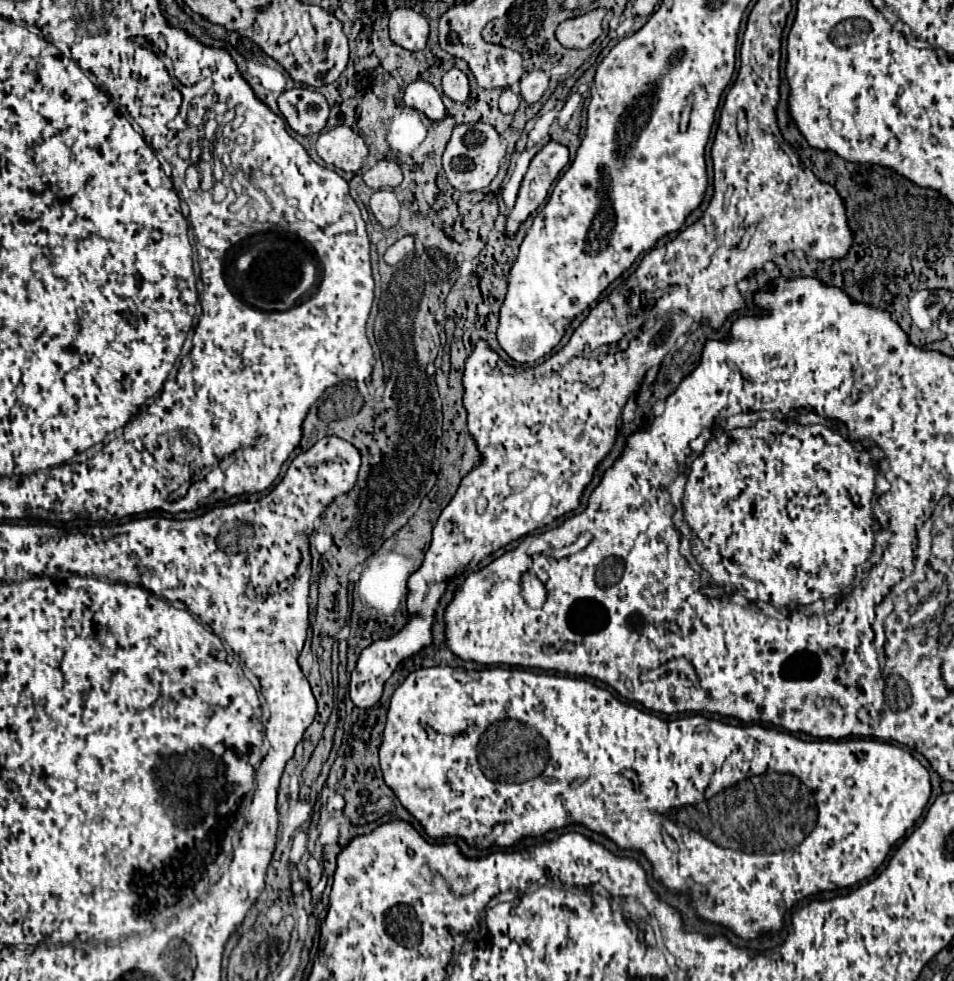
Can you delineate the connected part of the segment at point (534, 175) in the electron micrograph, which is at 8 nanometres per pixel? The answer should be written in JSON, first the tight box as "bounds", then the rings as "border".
{"bounds":[506,141,568,235],"border":[[[550,141],[530,163],[528,173],[522,181],[516,205],[508,217],[506,233],[514,235],[520,223],[538,209],[538,205],[546,199],[550,185],[558,177],[558,173],[568,163],[568,149],[556,141]]]}

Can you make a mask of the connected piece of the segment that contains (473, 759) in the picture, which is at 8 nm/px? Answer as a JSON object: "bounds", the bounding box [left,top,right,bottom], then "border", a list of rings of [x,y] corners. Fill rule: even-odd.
{"bounds":[379,666,932,941],"border":[[[502,666],[484,667],[477,671],[476,669],[474,669],[474,671],[464,671],[464,669],[452,669],[452,667],[430,667],[430,669],[418,669],[418,671],[410,673],[410,675],[406,677],[406,681],[394,691],[394,695],[392,695],[392,699],[390,699],[388,721],[386,721],[386,727],[384,727],[384,737],[382,737],[382,744],[379,749],[379,760],[382,773],[384,773],[384,783],[392,789],[394,797],[402,803],[402,807],[424,827],[424,833],[426,833],[428,837],[432,837],[432,839],[462,837],[464,841],[472,841],[472,839],[484,841],[484,839],[492,833],[492,829],[494,829],[496,825],[502,825],[504,831],[502,831],[498,837],[494,837],[494,845],[498,845],[498,847],[512,847],[512,845],[520,843],[522,837],[540,837],[540,835],[544,835],[544,833],[548,833],[548,831],[558,831],[558,829],[568,827],[568,825],[572,825],[572,823],[580,823],[580,825],[584,825],[584,827],[590,829],[590,831],[596,831],[596,833],[606,835],[610,841],[616,843],[618,849],[640,851],[640,853],[650,861],[654,879],[660,881],[668,891],[672,891],[672,893],[676,893],[676,895],[682,895],[688,877],[690,877],[694,883],[708,887],[708,897],[714,901],[714,907],[712,907],[712,909],[704,909],[704,913],[698,913],[698,915],[700,915],[702,919],[706,919],[706,921],[710,921],[710,923],[716,923],[716,925],[722,925],[722,927],[730,929],[734,935],[738,935],[738,937],[742,937],[742,939],[746,939],[746,941],[752,941],[752,939],[758,939],[758,937],[766,937],[766,935],[778,933],[778,931],[784,927],[784,915],[786,915],[786,911],[788,911],[794,903],[798,903],[798,901],[802,901],[802,899],[806,899],[806,897],[810,897],[810,895],[816,895],[816,893],[820,893],[820,891],[836,891],[836,889],[852,887],[852,885],[856,885],[856,883],[860,883],[860,881],[872,877],[872,875],[876,873],[876,869],[884,863],[884,859],[888,857],[890,849],[904,837],[904,833],[906,833],[908,829],[914,827],[916,819],[922,815],[922,811],[924,811],[924,807],[926,807],[926,803],[928,803],[928,799],[930,799],[932,789],[930,773],[922,767],[922,763],[916,761],[916,759],[912,757],[910,751],[906,751],[906,749],[902,749],[902,747],[898,747],[898,745],[892,745],[892,743],[880,743],[880,741],[872,741],[872,739],[804,741],[804,739],[800,739],[800,737],[794,737],[794,735],[784,733],[784,731],[778,731],[778,729],[762,727],[762,725],[740,725],[740,727],[734,727],[734,725],[724,725],[724,723],[714,721],[714,719],[706,719],[706,717],[702,717],[702,715],[680,717],[680,719],[674,719],[674,721],[672,721],[672,719],[660,719],[660,717],[654,715],[654,713],[642,711],[642,709],[638,709],[638,707],[634,707],[634,705],[628,705],[628,703],[620,703],[608,689],[596,687],[596,685],[592,685],[592,683],[588,683],[588,681],[580,681],[580,679],[566,677],[566,675],[535,673],[533,671],[526,671],[526,669],[506,669],[506,667]],[[676,823],[692,823],[692,829],[694,829],[694,831],[690,831],[690,829],[686,829],[686,827],[678,827]]]}

